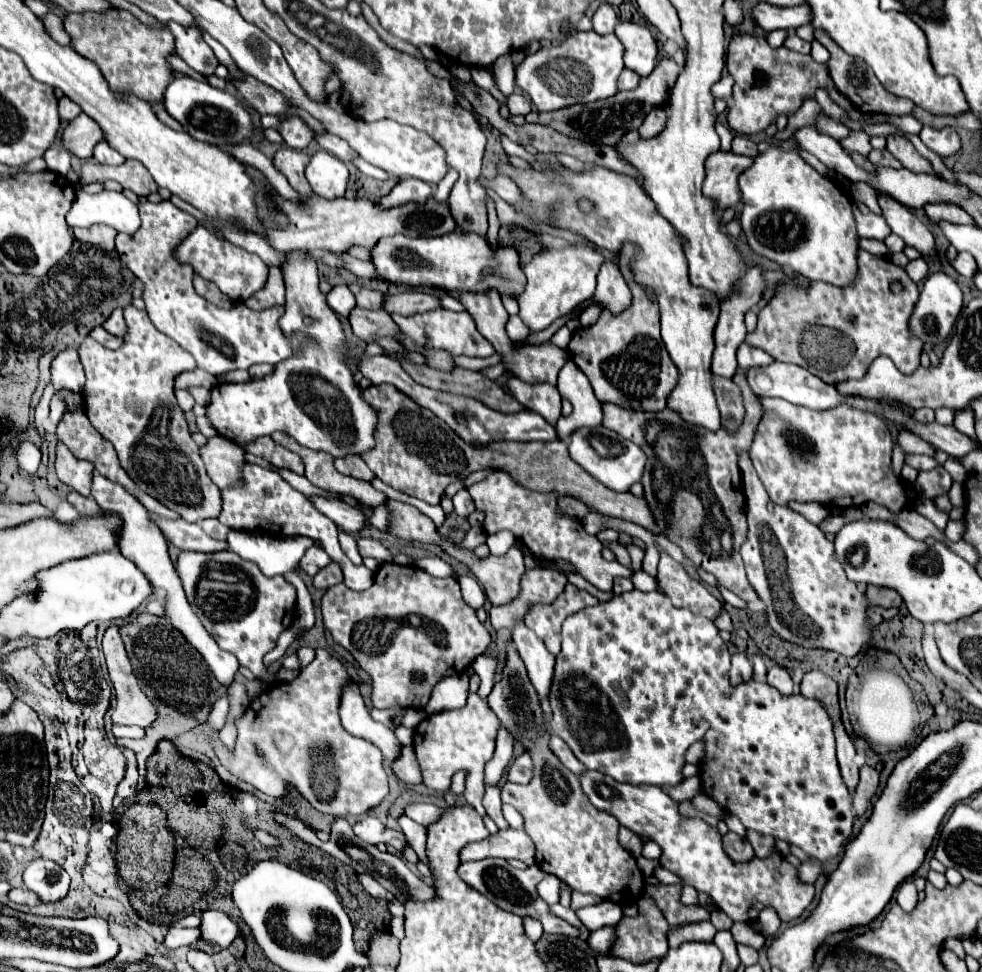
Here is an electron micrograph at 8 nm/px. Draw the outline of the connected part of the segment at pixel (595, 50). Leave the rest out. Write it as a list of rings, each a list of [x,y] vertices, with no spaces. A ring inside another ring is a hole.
[[[594,30],[578,32],[552,48],[542,48],[536,54],[528,54],[524,62],[516,68],[516,84],[526,90],[536,108],[542,112],[552,112],[574,102],[586,104],[600,98],[610,98],[618,92],[618,76],[624,68],[624,46],[616,34],[600,36]]]

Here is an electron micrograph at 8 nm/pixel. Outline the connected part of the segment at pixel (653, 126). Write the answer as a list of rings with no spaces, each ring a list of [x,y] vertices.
[[[654,108],[648,116],[646,116],[646,120],[644,120],[644,124],[640,126],[640,138],[654,138],[656,134],[660,134],[662,130],[664,130],[664,126],[666,126],[666,120],[668,120],[668,116],[666,116],[666,110],[664,108]]]

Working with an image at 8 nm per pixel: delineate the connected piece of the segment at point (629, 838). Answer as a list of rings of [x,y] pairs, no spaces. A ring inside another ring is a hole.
[[[620,828],[620,844],[632,852],[636,858],[640,856],[640,844],[642,844],[642,838],[632,834],[632,830],[626,830],[626,828]]]

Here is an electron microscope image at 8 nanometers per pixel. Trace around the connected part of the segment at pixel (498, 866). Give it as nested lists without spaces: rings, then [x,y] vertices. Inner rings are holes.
[[[484,858],[484,860],[478,860],[478,862],[462,862],[462,866],[458,866],[458,876],[468,886],[472,886],[480,894],[488,896],[488,900],[492,900],[496,906],[504,908],[506,912],[512,912],[512,914],[518,914],[518,916],[532,916],[532,918],[540,920],[545,933],[570,938],[578,937],[579,935],[577,928],[558,916],[554,916],[550,912],[550,906],[536,894],[536,884],[546,876],[536,864],[528,866],[526,870],[518,870],[518,868],[510,866],[502,858]]]

